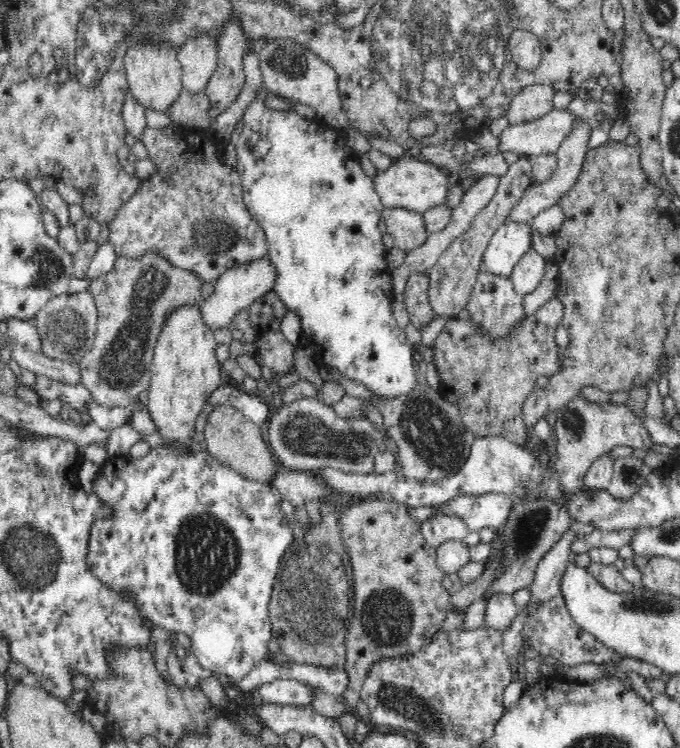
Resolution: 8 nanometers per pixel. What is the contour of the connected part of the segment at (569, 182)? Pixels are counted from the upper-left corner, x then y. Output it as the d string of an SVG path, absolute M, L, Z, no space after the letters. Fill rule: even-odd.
M577 118L573 122L571 131L567 134L567 137L561 142L556 152L557 156L557 169L552 173L552 176L545 181L533 182L522 195L522 198L516 203L516 206L512 208L511 213L505 218L506 221L514 222L530 222L532 218L538 212L546 210L546 208L558 205L558 200L572 188L576 178L582 170L584 158L586 152L588 152L588 139L590 138L590 132L594 127L592 120L583 120Z

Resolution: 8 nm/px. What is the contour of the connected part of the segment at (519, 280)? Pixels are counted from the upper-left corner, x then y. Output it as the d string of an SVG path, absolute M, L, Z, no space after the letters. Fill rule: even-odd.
M534 249L528 250L513 269L511 280L521 295L530 294L542 282L545 273L544 258Z

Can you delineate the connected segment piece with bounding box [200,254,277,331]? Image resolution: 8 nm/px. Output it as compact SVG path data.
M268 254L260 260L252 260L242 266L226 270L217 279L213 294L206 301L202 300L200 303L200 313L203 314L204 323L213 331L217 328L228 327L229 322L238 312L249 308L258 298L273 290L276 276L276 268L272 265Z

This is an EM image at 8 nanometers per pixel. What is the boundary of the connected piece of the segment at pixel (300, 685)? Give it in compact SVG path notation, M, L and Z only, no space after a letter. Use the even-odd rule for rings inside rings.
M276 679L259 686L264 701L276 704L308 706L312 704L314 689L305 682L294 679Z

